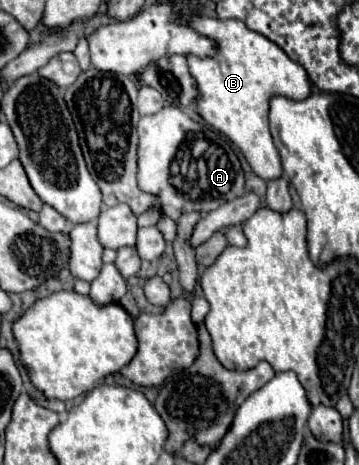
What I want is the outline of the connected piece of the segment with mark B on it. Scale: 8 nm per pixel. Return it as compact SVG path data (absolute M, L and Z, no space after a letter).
M189 16L181 22L191 22L199 34L213 38L219 44L219 52L211 58L187 56L189 70L201 92L197 100L197 112L207 124L231 138L259 178L277 180L283 174L283 166L269 132L269 100L271 96L291 96L291 100L303 100L303 96L311 96L313 86L305 68L293 62L275 42L267 40L259 32L249 30L241 20Z

